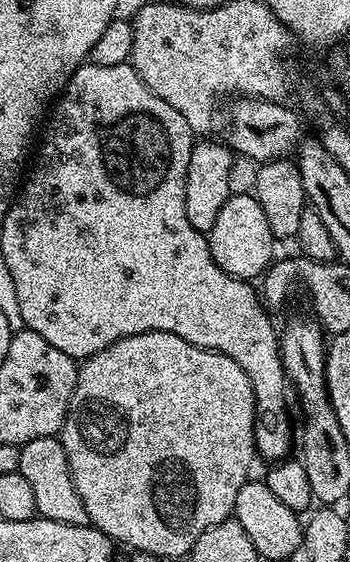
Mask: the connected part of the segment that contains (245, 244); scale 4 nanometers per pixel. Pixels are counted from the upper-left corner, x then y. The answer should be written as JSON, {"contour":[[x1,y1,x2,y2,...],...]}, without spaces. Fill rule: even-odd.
{"contour":[[232,193,225,205,221,205,221,213,217,213,217,221,213,221,213,229,209,232,209,242,213,261,217,261,225,273,248,281,258,280,277,255,275,234,269,229,269,220,251,193]]}

